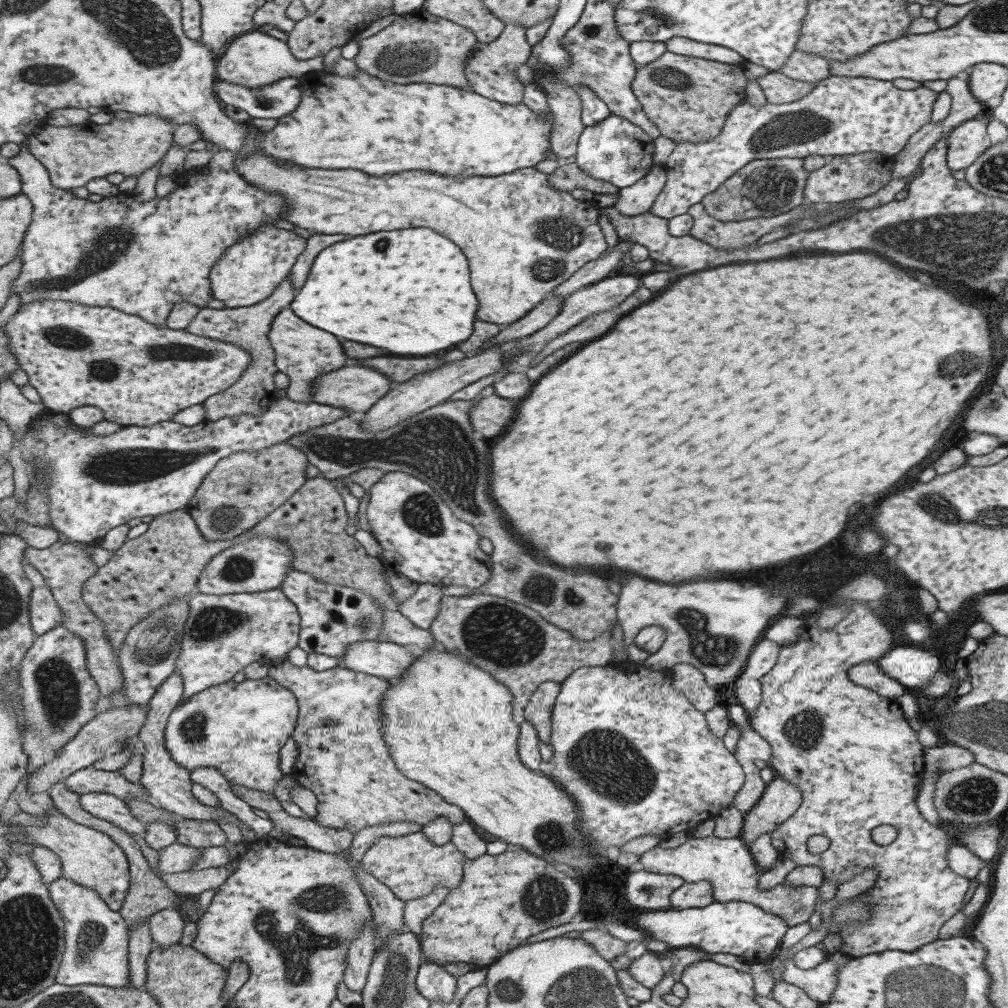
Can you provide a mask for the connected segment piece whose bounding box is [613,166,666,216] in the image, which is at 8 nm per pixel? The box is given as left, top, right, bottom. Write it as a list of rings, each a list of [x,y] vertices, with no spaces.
[[[652,166],[635,184],[618,189],[614,208],[623,216],[635,216],[649,210],[665,184],[665,171],[661,166]]]

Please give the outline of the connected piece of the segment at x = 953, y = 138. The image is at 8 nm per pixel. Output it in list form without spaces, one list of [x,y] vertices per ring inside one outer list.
[[[978,117],[951,129],[946,138],[946,164],[949,170],[966,169],[989,147],[985,126],[985,119]]]

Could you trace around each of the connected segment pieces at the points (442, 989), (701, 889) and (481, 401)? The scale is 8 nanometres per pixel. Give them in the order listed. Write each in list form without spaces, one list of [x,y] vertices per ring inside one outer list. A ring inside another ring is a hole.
[[[422,963],[419,966],[415,989],[430,1002],[448,1002],[455,991],[456,978],[450,976],[442,966]]]
[[[705,880],[691,882],[691,884],[684,882],[679,888],[671,891],[667,909],[703,908],[712,902],[713,888],[709,886],[709,882]]]
[[[495,394],[477,397],[477,404],[469,410],[471,429],[478,432],[482,438],[499,436],[505,430],[505,426],[511,424],[515,416],[515,408],[511,400]]]

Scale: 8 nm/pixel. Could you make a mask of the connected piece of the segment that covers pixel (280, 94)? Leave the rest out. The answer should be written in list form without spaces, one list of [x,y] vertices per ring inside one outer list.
[[[291,77],[271,82],[271,84],[261,86],[261,88],[245,88],[245,86],[239,86],[239,84],[227,84],[223,80],[216,79],[213,82],[213,90],[222,105],[229,104],[229,106],[247,112],[250,118],[278,119],[285,114],[289,114],[301,98],[299,80]]]

